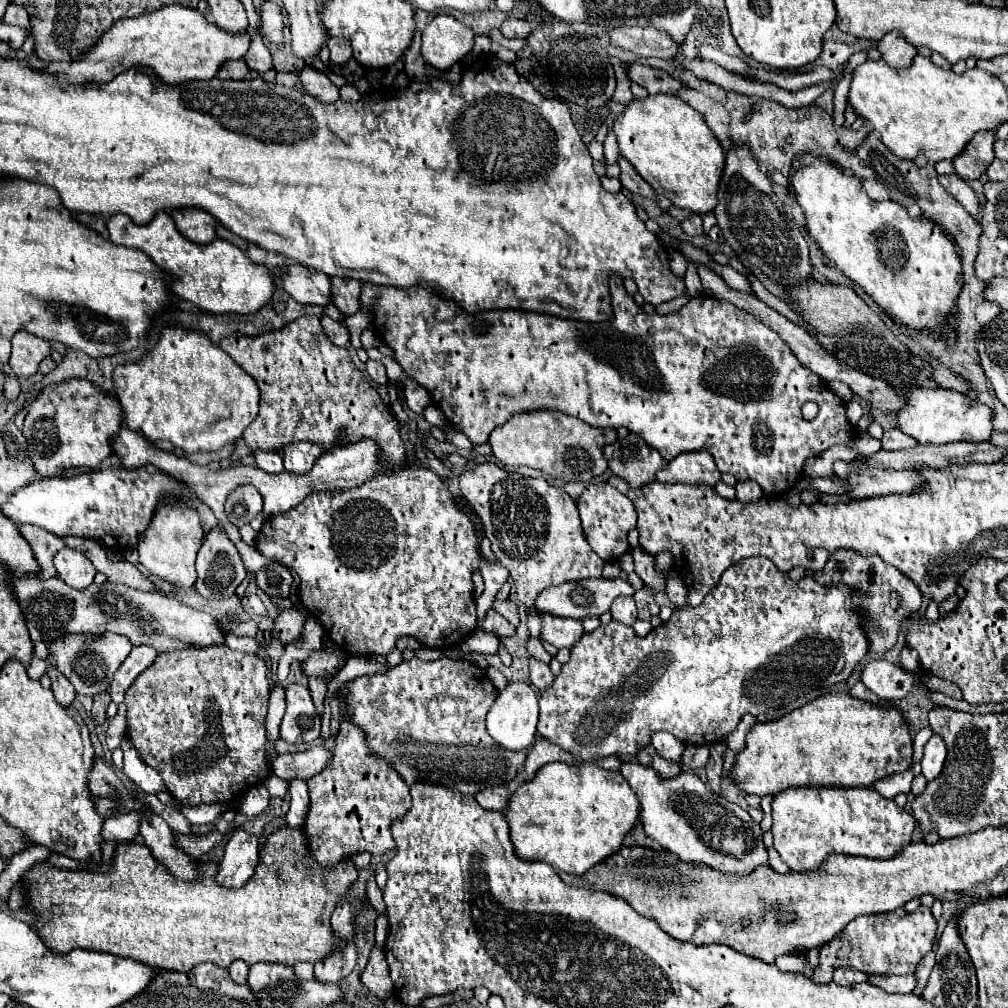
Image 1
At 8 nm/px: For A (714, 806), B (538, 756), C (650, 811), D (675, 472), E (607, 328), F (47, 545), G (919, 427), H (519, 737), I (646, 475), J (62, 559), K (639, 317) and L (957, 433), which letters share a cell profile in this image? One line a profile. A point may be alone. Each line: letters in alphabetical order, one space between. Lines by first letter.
A C
B
D
E K
F
G L
H
I
J

